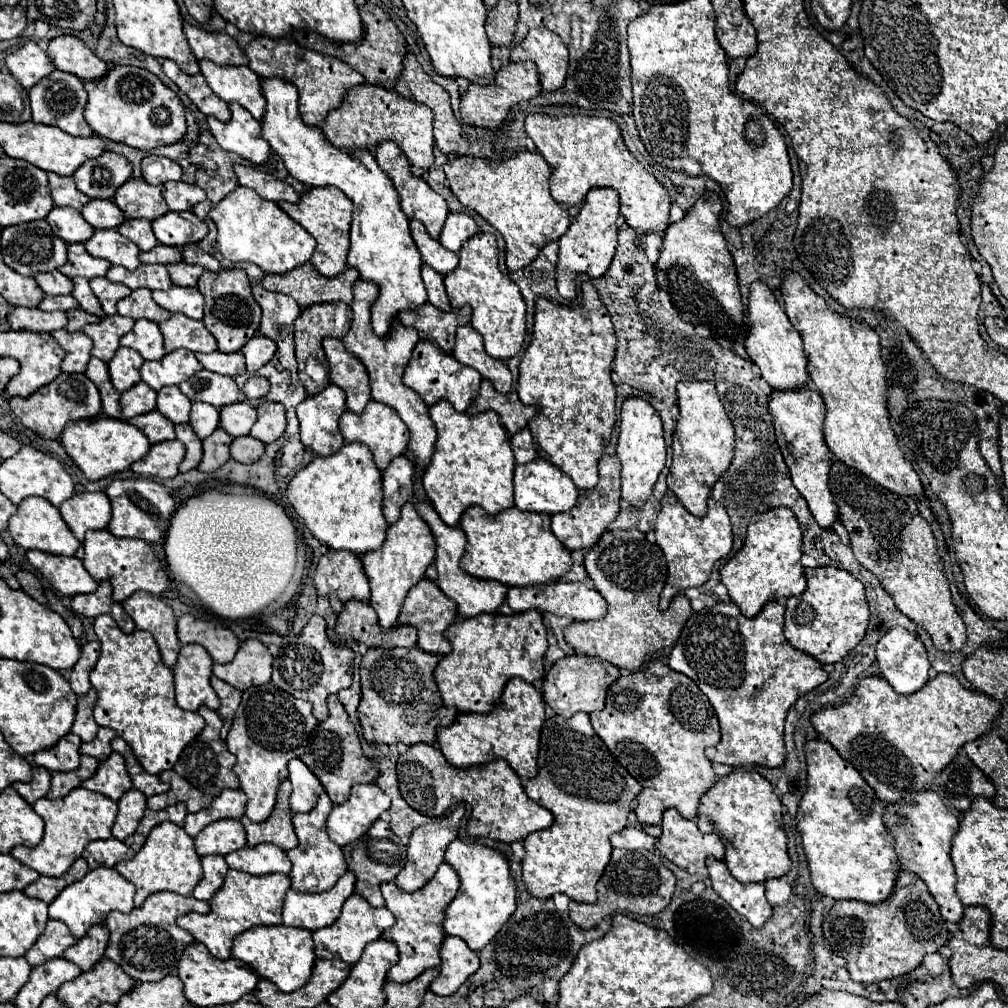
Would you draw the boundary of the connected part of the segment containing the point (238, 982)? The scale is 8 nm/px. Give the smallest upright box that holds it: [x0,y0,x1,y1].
[178,942,258,1006]

